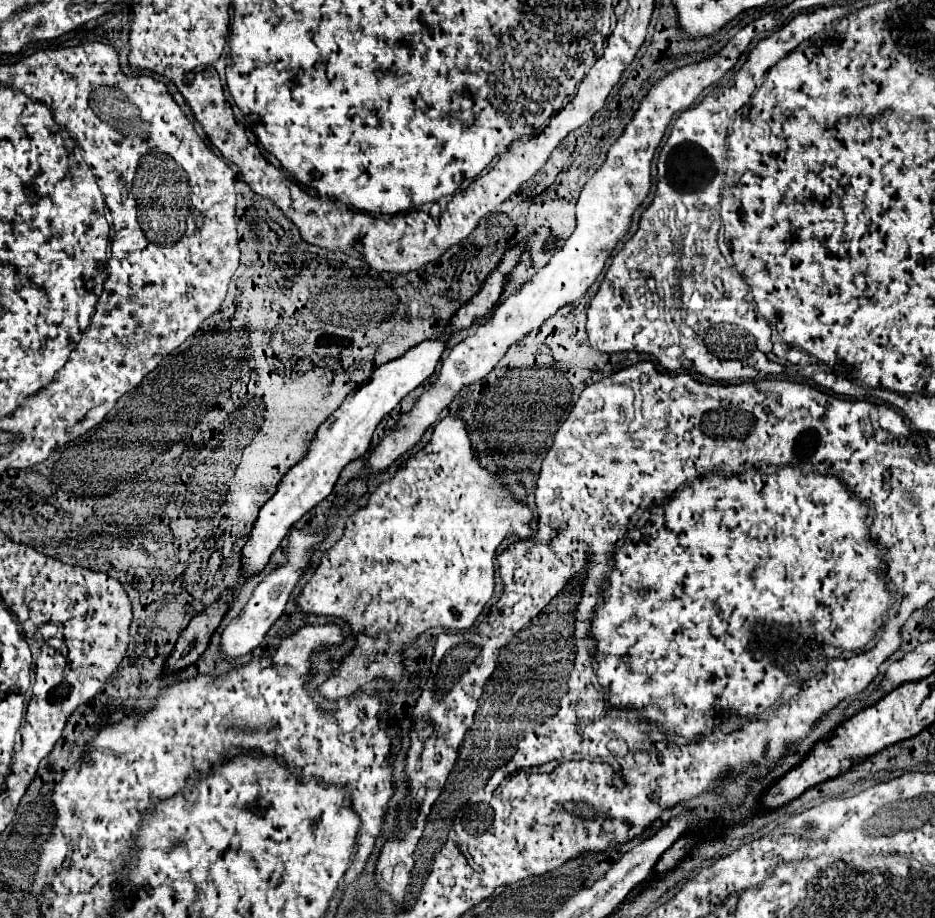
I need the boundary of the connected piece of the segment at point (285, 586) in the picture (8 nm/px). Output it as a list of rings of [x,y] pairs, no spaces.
[[[291,530],[289,532],[289,560],[285,566],[277,568],[275,572],[271,572],[253,592],[253,596],[249,598],[247,606],[243,608],[241,616],[237,616],[221,634],[221,644],[219,644],[219,652],[227,658],[241,658],[249,652],[253,652],[265,638],[267,630],[271,628],[271,624],[283,614],[285,604],[289,600],[289,594],[293,590],[293,586],[297,584],[299,576],[305,572],[305,568],[309,566],[309,552],[313,546],[317,546],[321,542],[321,536],[313,536],[313,534],[303,534],[299,530]]]

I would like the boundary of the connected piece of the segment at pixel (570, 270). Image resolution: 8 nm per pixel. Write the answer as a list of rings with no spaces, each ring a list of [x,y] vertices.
[[[761,16],[759,20],[747,24],[743,30],[739,30],[739,32],[737,32],[717,54],[713,54],[711,58],[705,58],[705,60],[701,60],[701,62],[693,62],[693,64],[687,64],[687,66],[679,66],[679,68],[675,68],[673,72],[665,74],[659,82],[655,82],[655,84],[649,88],[647,96],[641,100],[637,112],[633,114],[631,122],[625,126],[623,134],[611,144],[611,148],[609,148],[609,152],[607,152],[607,158],[605,158],[605,162],[601,164],[601,168],[599,168],[599,170],[587,180],[587,184],[583,186],[583,190],[581,190],[581,194],[579,194],[579,200],[577,200],[577,228],[575,228],[575,232],[569,236],[569,240],[565,242],[565,246],[549,260],[549,264],[547,264],[541,272],[537,272],[537,274],[521,288],[521,292],[517,292],[517,294],[509,296],[507,300],[503,300],[503,302],[495,308],[493,316],[491,316],[483,326],[479,326],[479,330],[477,330],[473,336],[469,336],[467,340],[459,342],[459,344],[449,352],[449,356],[441,362],[439,378],[435,380],[435,384],[431,386],[431,390],[419,398],[419,402],[415,404],[415,408],[413,408],[407,416],[401,416],[401,418],[399,418],[399,422],[397,422],[397,432],[391,434],[391,436],[385,436],[383,442],[373,450],[373,454],[371,454],[371,458],[369,458],[369,466],[371,466],[371,468],[375,468],[375,470],[385,470],[395,458],[399,458],[403,452],[411,450],[411,448],[421,440],[421,434],[437,420],[439,412],[453,400],[453,396],[455,396],[463,386],[475,384],[475,382],[479,382],[483,376],[487,376],[487,374],[495,368],[495,364],[503,358],[503,354],[507,352],[507,348],[509,348],[511,344],[519,342],[529,330],[539,328],[549,316],[555,314],[557,308],[575,302],[577,298],[581,298],[581,296],[587,292],[587,288],[589,288],[589,286],[595,282],[595,278],[601,274],[601,270],[603,270],[603,266],[605,266],[605,260],[609,258],[611,250],[617,246],[617,242],[623,238],[623,234],[629,230],[629,222],[631,222],[633,210],[635,210],[635,208],[647,198],[647,194],[649,194],[649,188],[651,188],[651,158],[653,158],[653,154],[655,154],[655,150],[657,150],[657,146],[659,146],[659,142],[661,142],[661,138],[663,138],[663,134],[665,134],[665,130],[667,130],[671,118],[673,118],[679,110],[687,110],[687,108],[693,104],[693,100],[703,92],[703,88],[707,88],[709,84],[717,82],[729,68],[733,68],[733,64],[739,60],[739,56],[747,50],[749,42],[751,42],[759,32],[763,32],[763,30],[775,30],[775,26],[777,26],[777,22],[773,20],[773,16]]]

